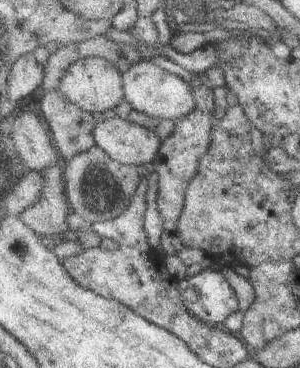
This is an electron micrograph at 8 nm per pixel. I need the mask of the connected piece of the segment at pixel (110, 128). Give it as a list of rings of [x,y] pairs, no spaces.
[[[118,116],[98,124],[95,141],[118,163],[137,166],[155,163],[164,144],[159,133]]]

